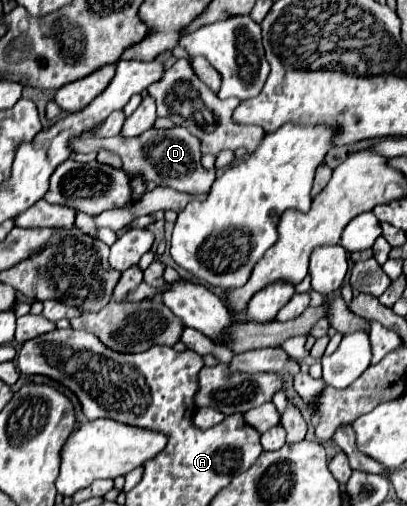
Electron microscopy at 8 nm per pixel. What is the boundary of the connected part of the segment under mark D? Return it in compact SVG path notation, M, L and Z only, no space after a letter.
M174 125L170 129L152 127L150 131L144 131L142 135L134 137L134 139L126 139L120 133L114 137L96 137L96 135L88 133L82 139L76 139L72 143L72 149L76 153L108 149L108 151L120 155L122 169L130 177L140 177L140 179L144 179L144 183L154 183L154 185L170 187L170 189L184 191L184 193L198 193L198 195L208 193L216 179L214 169L202 167L202 161L200 161L202 151L200 151L198 139L194 139L194 135L190 135L190 131L186 131L186 127L178 127L178 125Z

